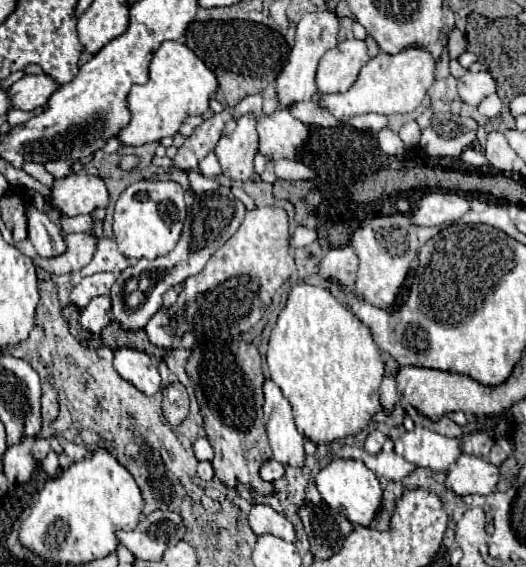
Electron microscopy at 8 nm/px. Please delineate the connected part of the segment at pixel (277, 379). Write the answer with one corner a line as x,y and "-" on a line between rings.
295,284
289,292
287,304
281,310
269,338
267,348
267,366
271,380
283,390
287,400
293,406
297,430
311,438
315,444
331,442
357,434
369,426
375,412
381,410
379,386
385,374
385,358
379,346
373,340
371,330
353,316
333,294
323,286
313,284

